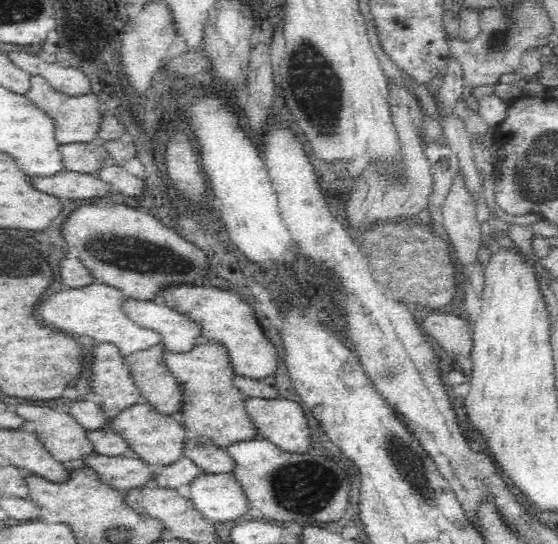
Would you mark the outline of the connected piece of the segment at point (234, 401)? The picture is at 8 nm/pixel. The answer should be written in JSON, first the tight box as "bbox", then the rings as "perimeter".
{"bbox":[166,344,259,448],"perimeter":[[[202,344],[190,353],[168,353],[166,364],[185,385],[184,410],[178,416],[191,435],[212,438],[221,448],[258,438],[259,427],[246,408],[248,397],[236,384],[229,350],[222,344]]]}

